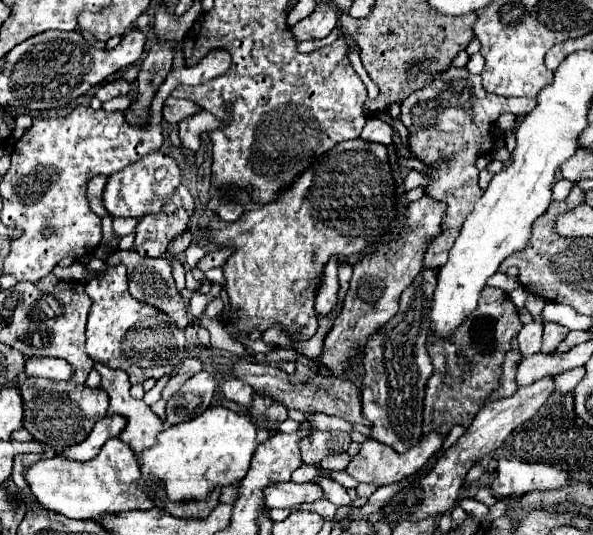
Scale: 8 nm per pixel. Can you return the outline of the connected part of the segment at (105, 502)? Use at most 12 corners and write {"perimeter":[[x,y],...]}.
{"perimeter":[[120,439],[86,461],[26,471],[36,499],[70,519],[148,511],[140,465]]}

